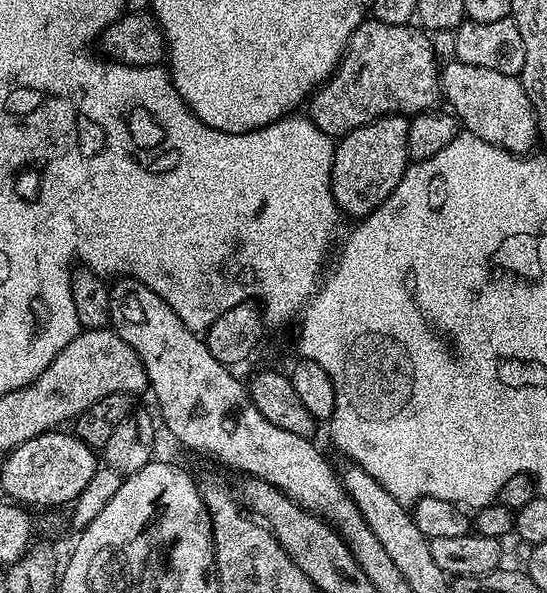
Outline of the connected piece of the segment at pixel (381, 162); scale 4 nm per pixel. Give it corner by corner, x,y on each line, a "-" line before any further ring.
384,114
343,138
337,139
332,160
330,187
334,202
343,215
351,214
354,220
368,218
381,202
388,200
400,184
411,161
406,147
410,118
400,114

